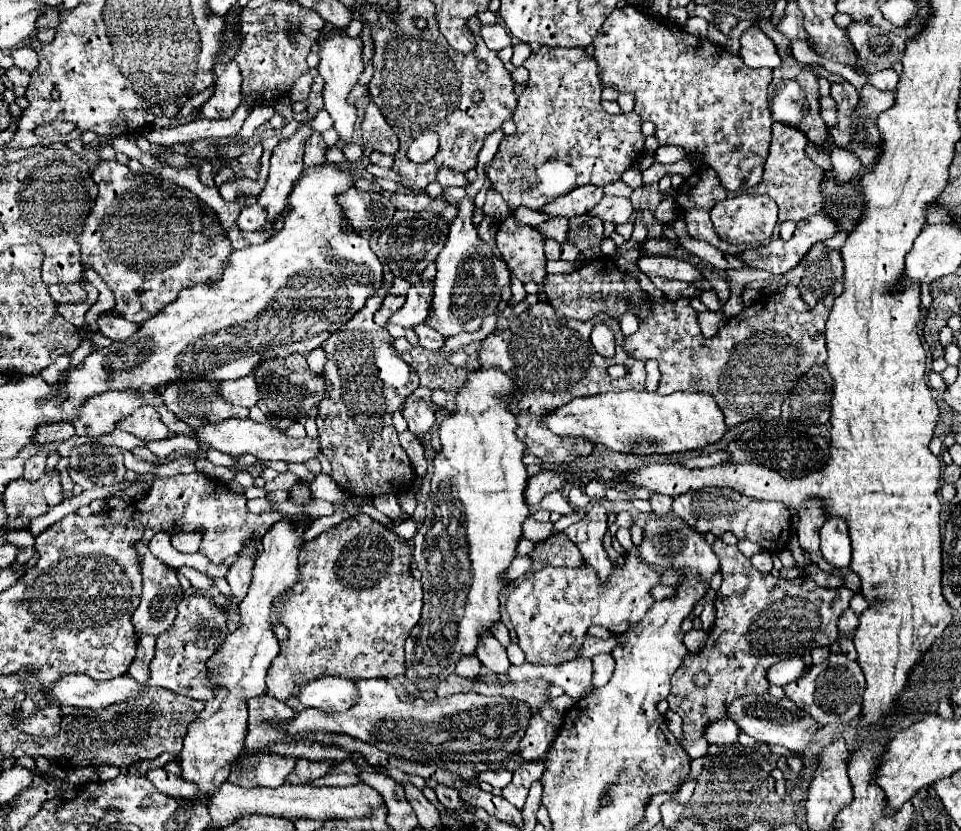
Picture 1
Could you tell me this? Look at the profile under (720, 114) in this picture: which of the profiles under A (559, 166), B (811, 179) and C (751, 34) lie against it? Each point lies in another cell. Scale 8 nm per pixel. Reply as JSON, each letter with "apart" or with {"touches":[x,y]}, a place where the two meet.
{"A":{"touches":[598,71]},"B":{"touches":[767,152]},"C":{"touches":[750,67]}}

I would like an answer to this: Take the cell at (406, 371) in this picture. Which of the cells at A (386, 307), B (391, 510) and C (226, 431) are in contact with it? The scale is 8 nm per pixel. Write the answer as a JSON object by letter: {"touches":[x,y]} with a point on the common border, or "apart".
{"A":{"touches":[376,311]},"B":{"touches":[384,495]},"C":{"touches":[319,443]}}

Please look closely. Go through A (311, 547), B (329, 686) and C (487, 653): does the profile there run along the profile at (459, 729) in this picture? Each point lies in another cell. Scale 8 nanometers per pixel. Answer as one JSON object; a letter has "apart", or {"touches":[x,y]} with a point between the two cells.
{"A":{"touches":[372,677]},"B":{"touches":[338,711]},"C":"apart"}

